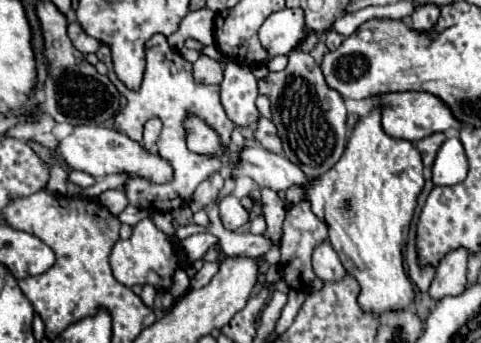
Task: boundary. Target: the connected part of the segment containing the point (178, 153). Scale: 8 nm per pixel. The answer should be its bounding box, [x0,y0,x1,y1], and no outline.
[97,34,235,212]

